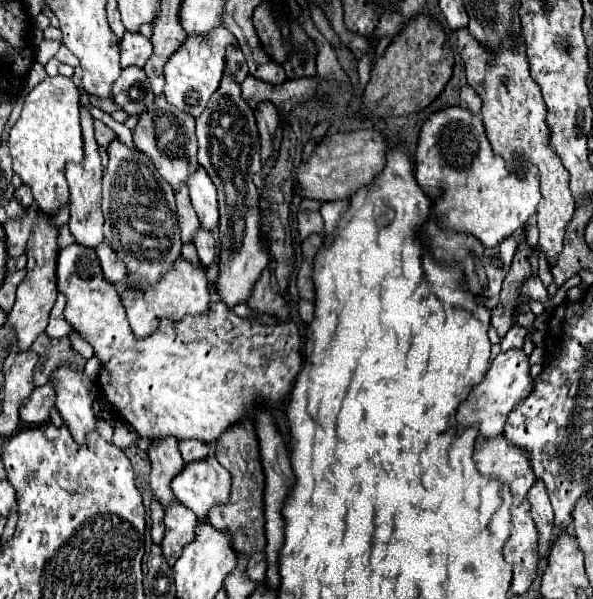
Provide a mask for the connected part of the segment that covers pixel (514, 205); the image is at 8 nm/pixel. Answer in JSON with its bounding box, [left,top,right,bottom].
[416,105,540,247]

